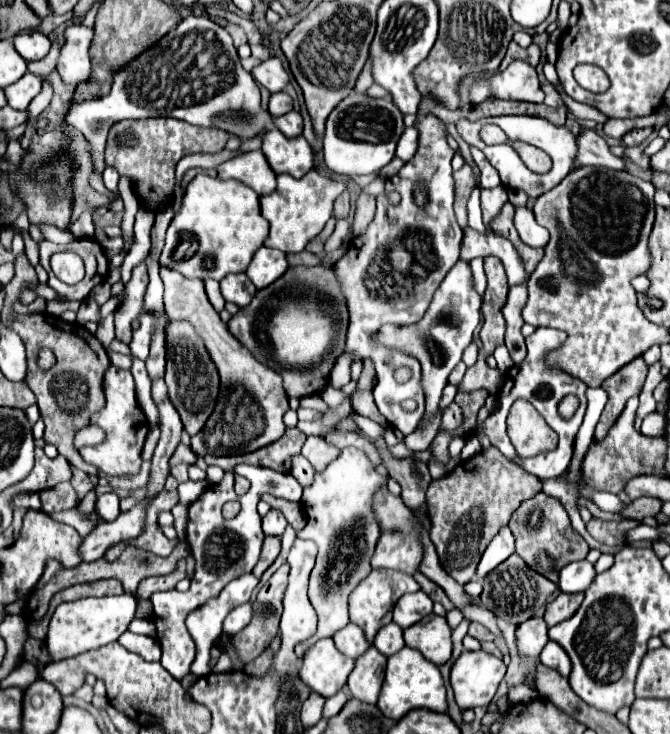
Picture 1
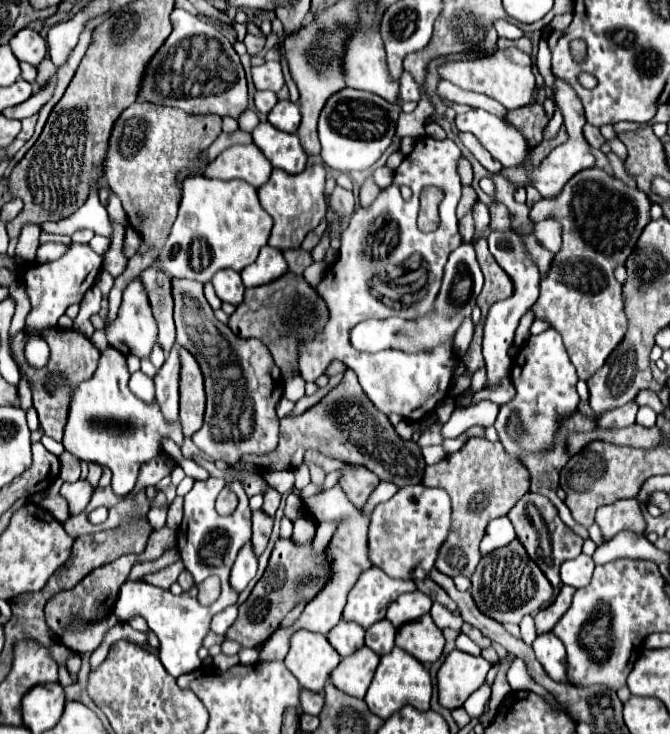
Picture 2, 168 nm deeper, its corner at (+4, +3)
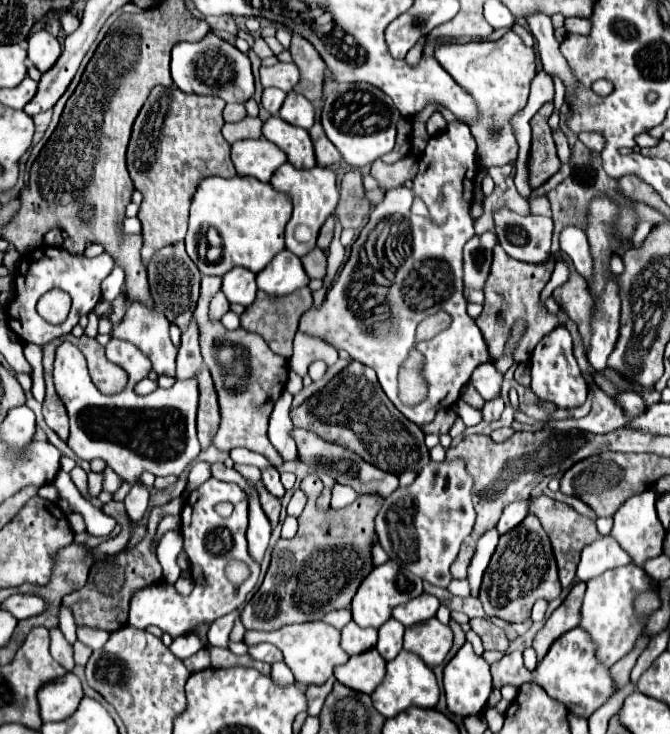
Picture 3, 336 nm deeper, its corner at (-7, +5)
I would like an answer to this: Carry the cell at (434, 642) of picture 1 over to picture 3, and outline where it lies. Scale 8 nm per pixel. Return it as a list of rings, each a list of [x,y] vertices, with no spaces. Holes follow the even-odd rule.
[[[429,619],[415,627],[405,629],[403,649],[419,655],[427,667],[437,667],[449,653],[453,643],[453,633],[449,625],[439,623],[439,619]]]

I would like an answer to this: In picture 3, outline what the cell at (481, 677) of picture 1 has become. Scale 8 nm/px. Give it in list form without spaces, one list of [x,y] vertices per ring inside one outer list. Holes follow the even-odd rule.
[[[469,641],[447,663],[445,673],[443,673],[443,689],[445,689],[445,697],[447,697],[447,709],[453,715],[469,717],[469,715],[481,715],[485,711],[487,699],[489,699],[491,689],[493,689],[491,671],[489,671],[489,665],[485,663],[485,659],[473,653],[473,647]]]

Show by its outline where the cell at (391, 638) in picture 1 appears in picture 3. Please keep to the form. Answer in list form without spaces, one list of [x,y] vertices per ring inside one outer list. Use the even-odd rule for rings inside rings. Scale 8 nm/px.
[[[393,617],[387,623],[383,623],[383,627],[379,627],[379,641],[375,649],[381,653],[385,661],[395,659],[403,649],[403,631],[405,627]]]

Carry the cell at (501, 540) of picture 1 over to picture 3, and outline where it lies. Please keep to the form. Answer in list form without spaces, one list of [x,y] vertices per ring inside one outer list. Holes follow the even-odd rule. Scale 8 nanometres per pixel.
[[[525,499],[525,501],[513,501],[511,505],[507,505],[507,507],[503,509],[503,515],[501,515],[499,523],[497,523],[501,535],[503,535],[505,531],[511,531],[511,527],[517,527],[517,525],[525,519],[529,503],[531,503],[531,499]]]

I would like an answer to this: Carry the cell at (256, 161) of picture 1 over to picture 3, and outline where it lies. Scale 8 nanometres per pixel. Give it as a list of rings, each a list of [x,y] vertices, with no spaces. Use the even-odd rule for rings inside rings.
[[[261,139],[235,141],[231,145],[231,159],[239,175],[251,175],[259,181],[269,181],[273,171],[287,161],[287,155],[275,147],[275,143]]]

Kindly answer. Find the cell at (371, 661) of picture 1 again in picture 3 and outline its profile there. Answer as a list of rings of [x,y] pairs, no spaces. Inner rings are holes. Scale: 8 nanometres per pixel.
[[[369,649],[361,655],[349,657],[347,663],[335,667],[335,679],[355,691],[373,693],[385,677],[385,659],[377,649]]]

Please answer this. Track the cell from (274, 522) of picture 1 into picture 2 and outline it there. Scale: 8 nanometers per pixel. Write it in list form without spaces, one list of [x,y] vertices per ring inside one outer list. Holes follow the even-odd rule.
[[[270,487],[270,489],[268,489],[268,493],[264,495],[264,505],[262,505],[262,511],[264,511],[266,515],[274,517],[274,515],[276,515],[278,505],[280,505],[280,495],[278,495],[278,493]]]

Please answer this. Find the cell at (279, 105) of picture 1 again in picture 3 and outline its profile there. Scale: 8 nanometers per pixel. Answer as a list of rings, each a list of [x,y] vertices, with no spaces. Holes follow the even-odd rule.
[[[265,89],[263,97],[261,97],[261,105],[271,113],[277,115],[281,109],[281,103],[285,101],[285,93],[279,89]]]

